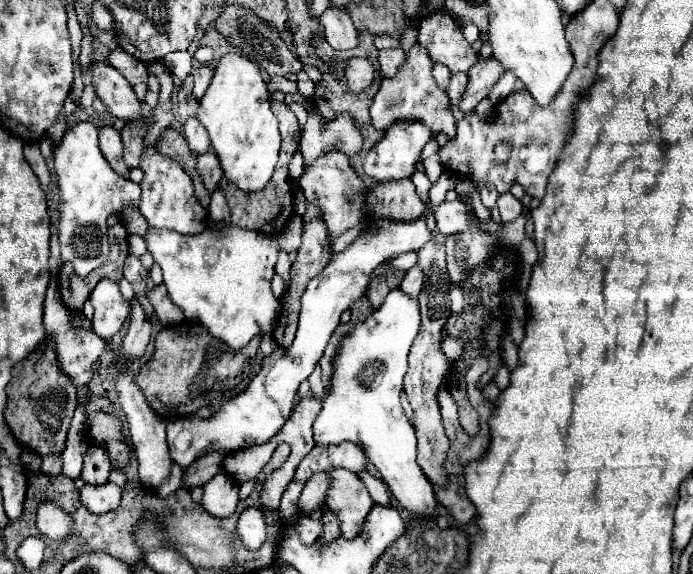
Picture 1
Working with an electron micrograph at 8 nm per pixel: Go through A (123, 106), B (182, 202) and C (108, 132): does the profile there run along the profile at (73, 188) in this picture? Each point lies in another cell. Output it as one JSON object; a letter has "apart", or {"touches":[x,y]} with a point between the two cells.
{"A":"apart","B":{"touches":[140,194]},"C":{"touches":[105,158]}}

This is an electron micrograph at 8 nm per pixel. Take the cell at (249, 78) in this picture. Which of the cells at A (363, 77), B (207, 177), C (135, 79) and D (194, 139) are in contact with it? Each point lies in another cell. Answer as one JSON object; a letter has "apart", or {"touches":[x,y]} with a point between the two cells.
{"A":"apart","B":{"touches":[219,162]},"C":"apart","D":{"touches":[204,130]}}

